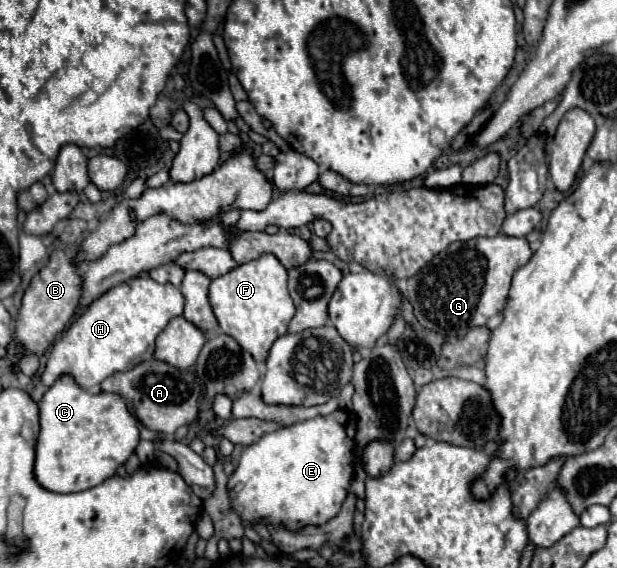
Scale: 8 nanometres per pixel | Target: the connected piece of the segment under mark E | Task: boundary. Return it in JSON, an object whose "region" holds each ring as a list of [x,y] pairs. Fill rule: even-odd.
{"region":[[[338,408],[328,416],[316,416],[292,426],[282,426],[244,450],[234,474],[228,480],[230,500],[238,500],[238,514],[244,522],[262,522],[262,516],[270,516],[270,520],[286,520],[286,524],[294,528],[294,524],[322,524],[322,520],[330,520],[338,514],[354,472],[352,450],[356,424],[350,414],[350,410]]]}

